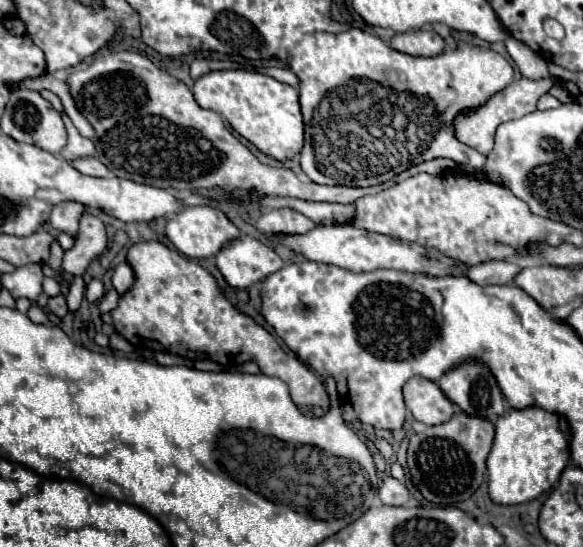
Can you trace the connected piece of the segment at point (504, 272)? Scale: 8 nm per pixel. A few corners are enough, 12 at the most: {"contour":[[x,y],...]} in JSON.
{"contour":[[484,261],[464,275],[478,285],[510,285],[520,267]]}

